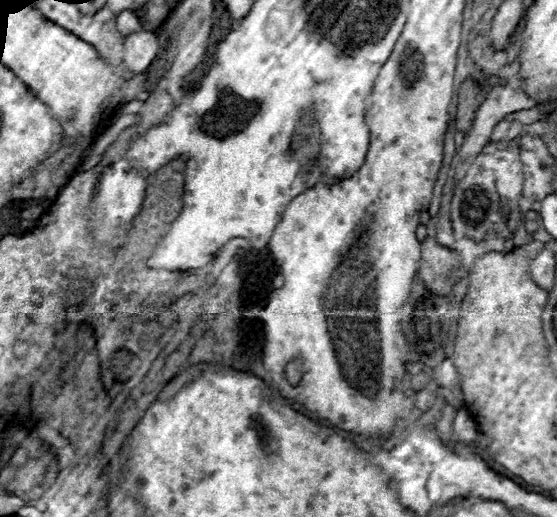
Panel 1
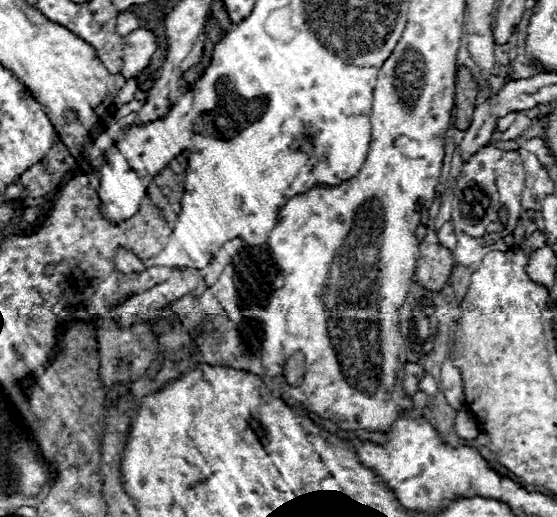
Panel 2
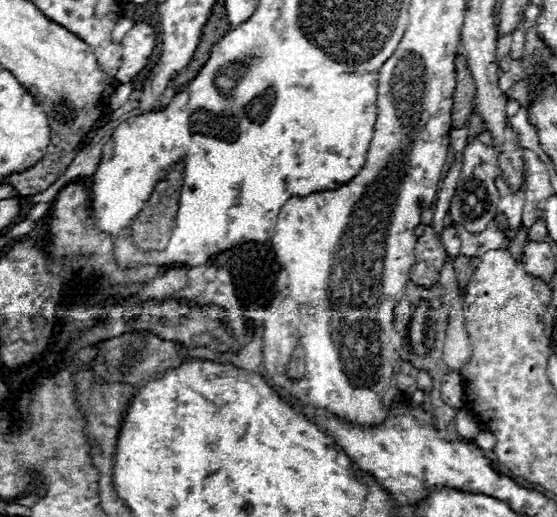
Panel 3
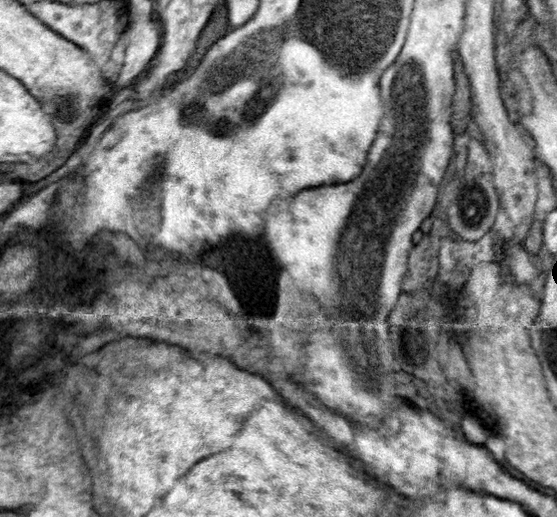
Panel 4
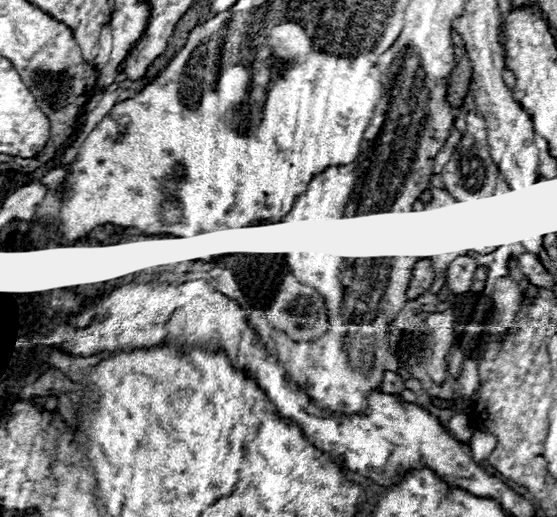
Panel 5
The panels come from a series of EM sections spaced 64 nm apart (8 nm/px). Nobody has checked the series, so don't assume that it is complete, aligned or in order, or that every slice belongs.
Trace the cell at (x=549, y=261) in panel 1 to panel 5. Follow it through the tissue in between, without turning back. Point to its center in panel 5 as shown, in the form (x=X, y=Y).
(x=533, y=269)

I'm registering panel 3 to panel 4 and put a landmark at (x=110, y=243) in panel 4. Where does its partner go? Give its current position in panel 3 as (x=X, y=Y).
(x=111, y=253)

